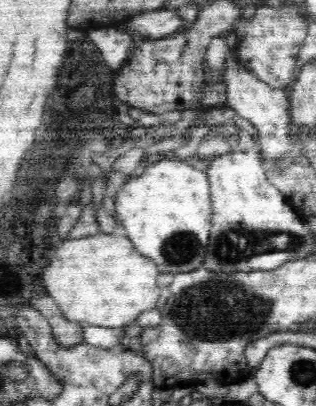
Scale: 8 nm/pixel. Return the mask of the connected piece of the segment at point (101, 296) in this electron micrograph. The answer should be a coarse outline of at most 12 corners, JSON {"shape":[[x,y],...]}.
{"shape":[[125,235],[64,238],[42,270],[67,320],[157,309],[159,273]]}

